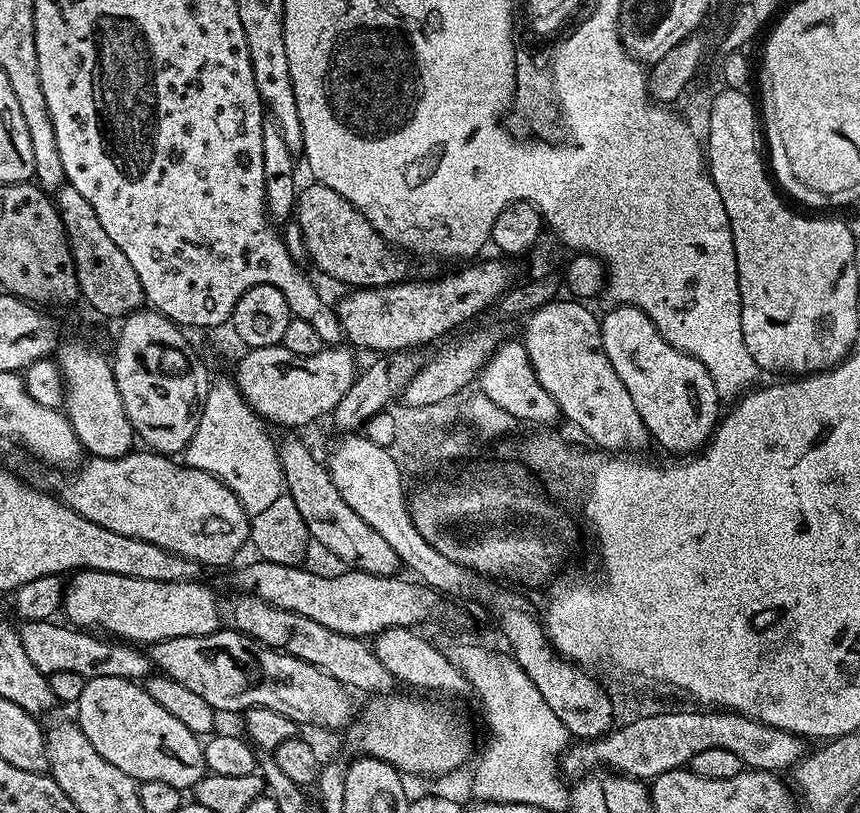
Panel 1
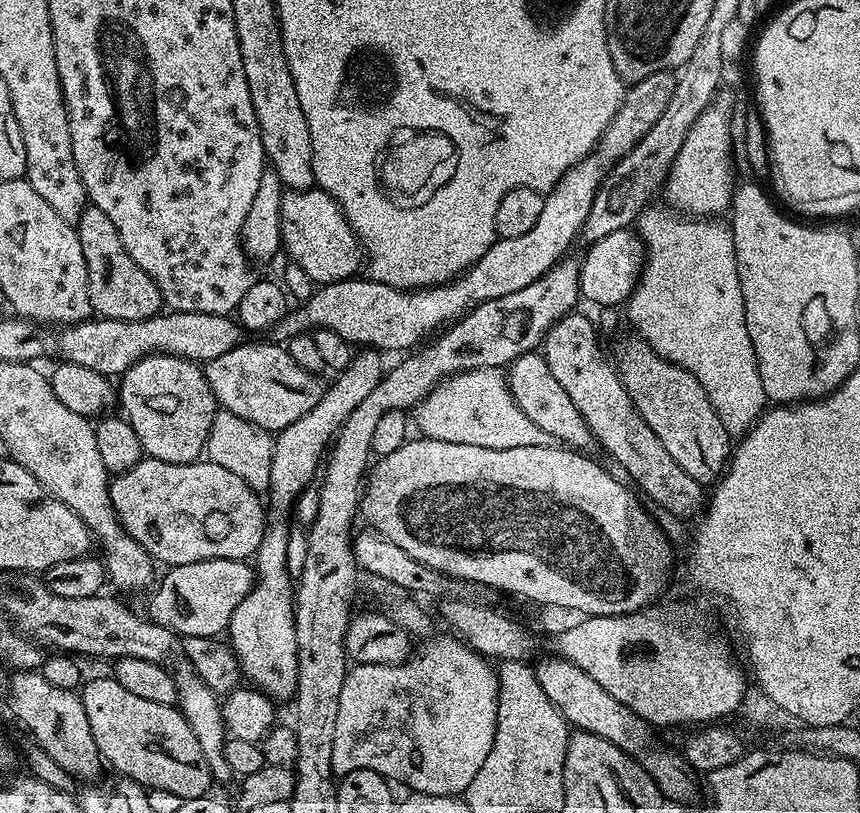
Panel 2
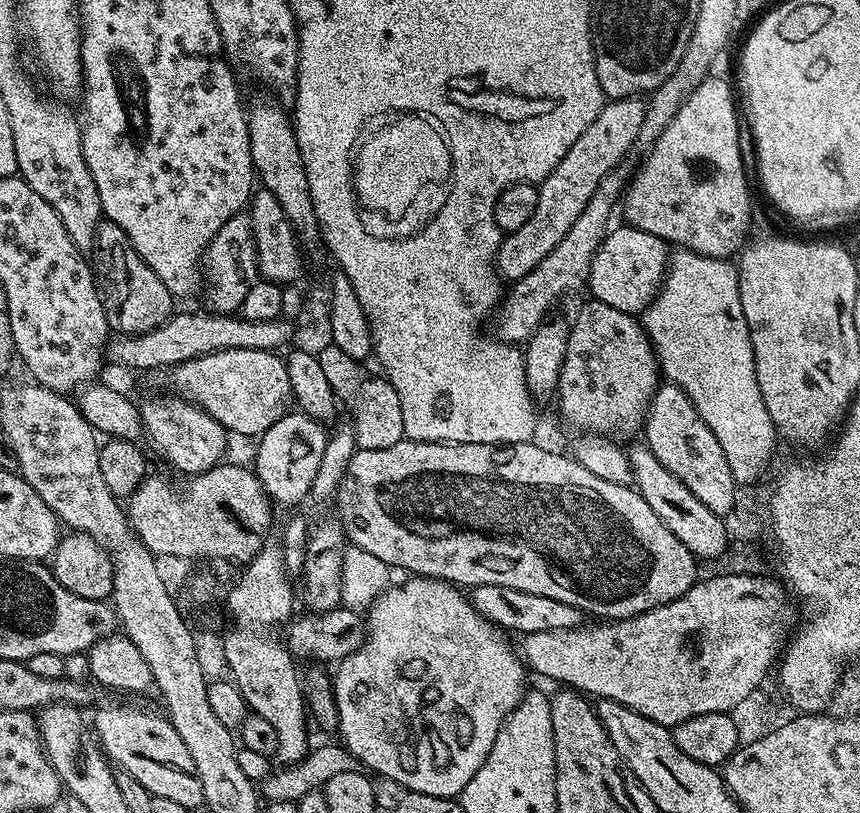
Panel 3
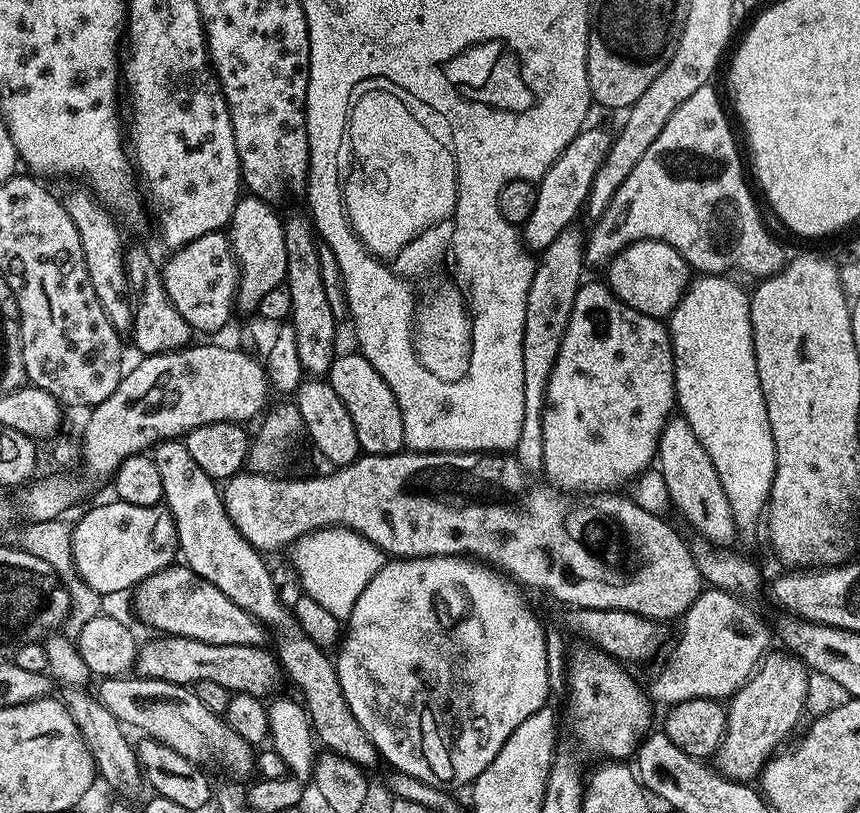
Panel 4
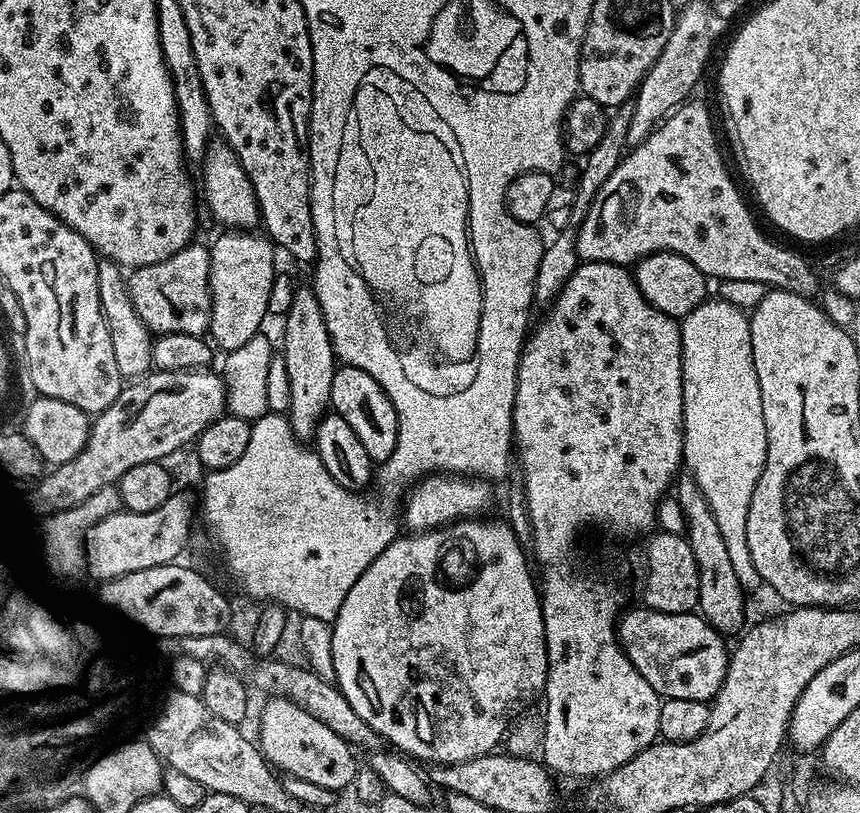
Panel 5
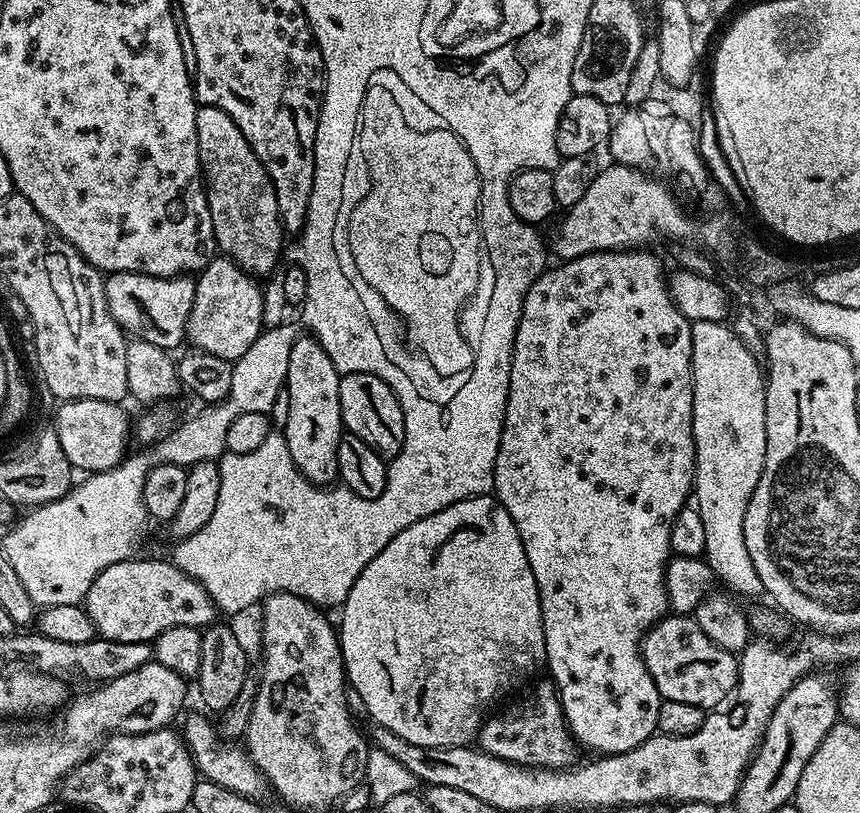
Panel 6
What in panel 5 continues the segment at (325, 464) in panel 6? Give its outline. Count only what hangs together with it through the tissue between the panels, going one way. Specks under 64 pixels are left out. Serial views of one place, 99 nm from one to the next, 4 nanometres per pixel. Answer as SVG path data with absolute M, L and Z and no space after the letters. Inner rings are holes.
M300 286L295 289L293 304L283 317L282 323L284 323L282 358L287 364L291 384L290 410L286 415L291 420L297 439L308 442L315 437L316 427L320 421L329 415L334 374L338 367L336 351L332 348L332 339L316 297L315 287Z

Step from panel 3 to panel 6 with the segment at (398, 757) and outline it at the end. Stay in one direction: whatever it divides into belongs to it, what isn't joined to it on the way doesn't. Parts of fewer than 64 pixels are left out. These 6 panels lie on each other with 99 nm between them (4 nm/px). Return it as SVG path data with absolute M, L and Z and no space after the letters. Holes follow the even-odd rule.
M492 494L454 502L454 506L446 506L446 510L430 514L414 522L414 526L406 526L406 530L395 536L364 567L362 574L358 574L339 612L340 653L344 659L344 674L351 691L360 695L365 710L373 716L371 719L375 723L386 726L386 730L398 734L398 738L406 742L414 742L414 746L463 748L471 745L482 727L482 717L489 711L487 700L502 699L507 692L512 692L519 684L526 683L535 674L536 667L545 663L542 606L534 570L530 570L530 562L526 558L526 550L518 534L518 526L514 526L514 518L506 514L506 510Z

